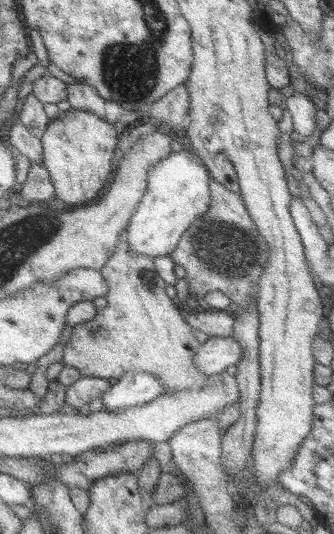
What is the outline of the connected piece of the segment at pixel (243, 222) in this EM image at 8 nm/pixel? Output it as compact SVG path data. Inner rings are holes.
M212 178L208 180L208 189L210 196L208 210L182 233L169 257L174 264L182 266L185 270L186 288L189 296L199 300L210 290L220 290L232 304L236 304L239 310L242 310L249 303L249 298L255 295L258 277L266 264L268 247L264 239L256 232L239 195L224 189Z

